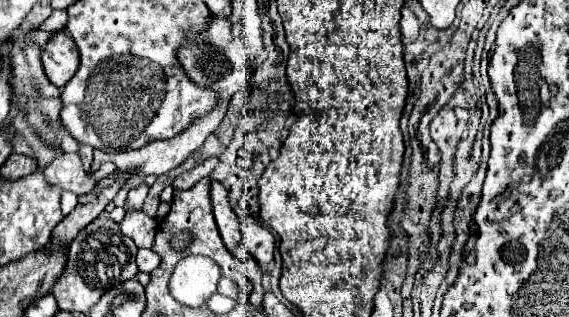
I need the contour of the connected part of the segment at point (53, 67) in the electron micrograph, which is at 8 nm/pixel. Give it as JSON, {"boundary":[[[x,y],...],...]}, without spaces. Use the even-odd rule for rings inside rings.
{"boundary":[[[64,30],[52,34],[48,44],[42,48],[40,58],[48,80],[58,88],[62,88],[76,74],[76,68],[80,64],[78,48],[72,36],[68,36]]]}

